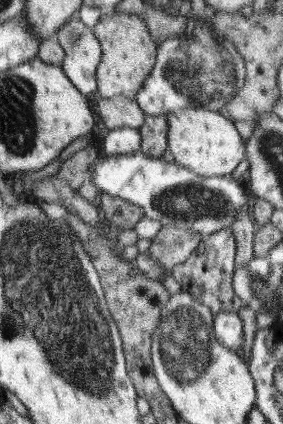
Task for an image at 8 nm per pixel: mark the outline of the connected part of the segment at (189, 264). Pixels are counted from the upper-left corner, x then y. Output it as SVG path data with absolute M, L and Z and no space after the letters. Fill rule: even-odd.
M230 229L218 230L208 236L203 236L199 246L180 265L170 270L170 274L178 280L183 289L193 292L206 306L209 306L212 313L222 311L238 313L244 306L243 300L233 290L232 284L235 269L236 244L235 236Z

